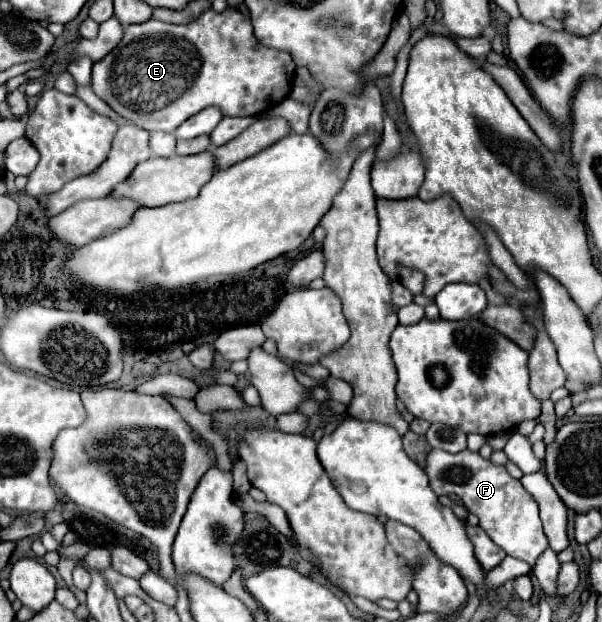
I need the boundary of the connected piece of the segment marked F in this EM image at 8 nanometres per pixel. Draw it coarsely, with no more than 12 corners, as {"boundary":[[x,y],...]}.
{"boundary":[[431,450],[437,496],[455,494],[509,556],[549,544],[535,498],[471,450]]}

